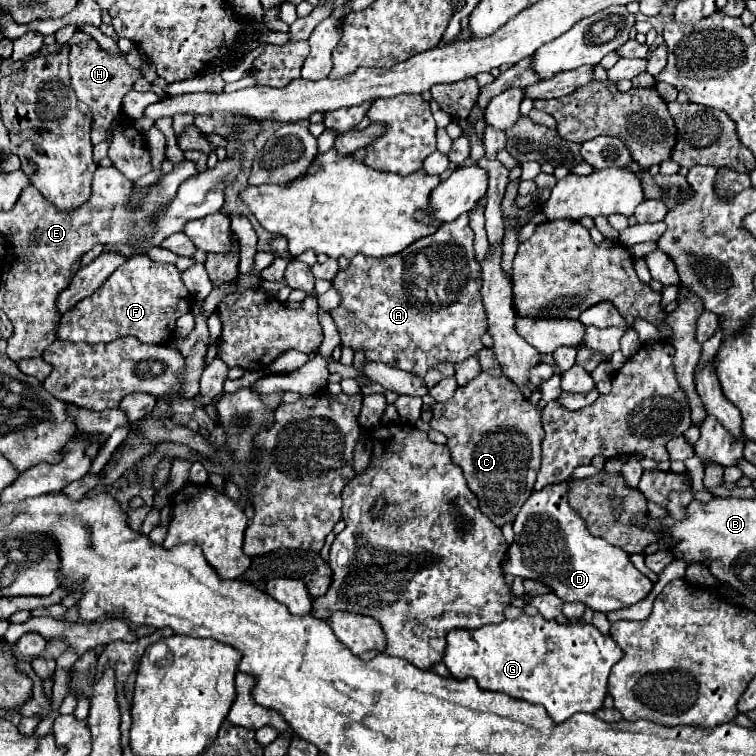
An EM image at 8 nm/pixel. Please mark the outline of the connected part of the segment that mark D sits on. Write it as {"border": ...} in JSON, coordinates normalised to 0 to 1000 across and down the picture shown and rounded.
{"border":[[[751,638],[706,651],[680,688],[680,717],[672,725],[667,757],[722,772],[746,796],[772,796],[788,810],[812,810],[854,791],[865,772],[839,751],[833,735],[815,722],[783,712],[751,667]]]}

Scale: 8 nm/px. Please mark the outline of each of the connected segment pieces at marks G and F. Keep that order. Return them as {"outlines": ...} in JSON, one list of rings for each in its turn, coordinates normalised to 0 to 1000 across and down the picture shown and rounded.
{"outlines":[[[[690,812],[683,820],[667,820],[661,825],[646,825],[630,833],[601,833],[593,839],[593,854],[587,865],[587,878],[595,892],[606,899],[627,897],[638,913],[667,915],[683,926],[696,926],[701,931],[717,931],[733,955],[746,955],[762,942],[786,944],[796,937],[804,918],[804,892],[810,881],[823,870],[823,860],[807,844],[783,828],[749,823],[738,825],[735,820],[722,820],[720,815],[696,815]]],[[[175,339],[153,354],[146,368],[116,394],[106,397],[77,431],[74,444],[95,452],[148,452],[159,444],[180,444],[196,455],[217,455],[230,444],[233,423],[251,413],[254,394],[238,373],[238,360],[228,349],[201,347],[196,339]]]]}

